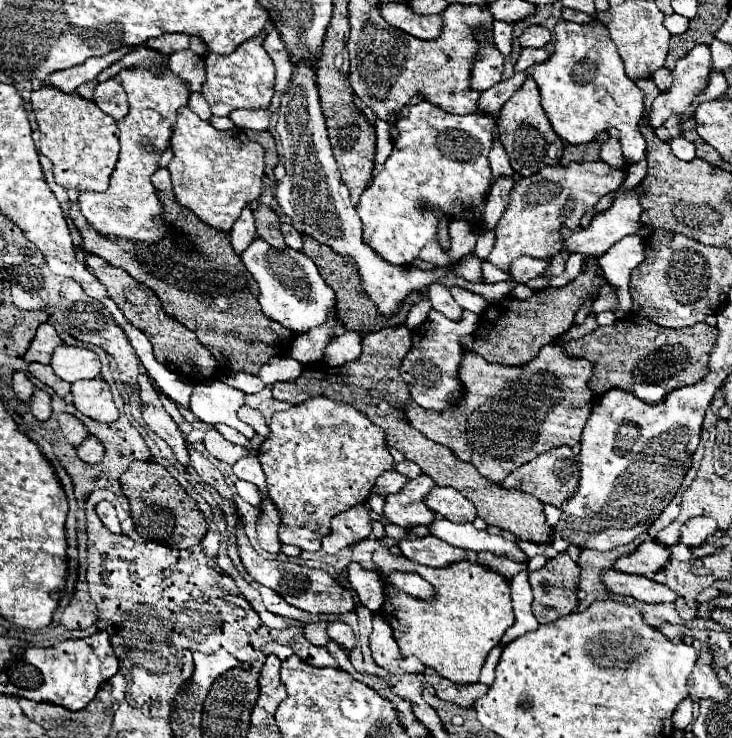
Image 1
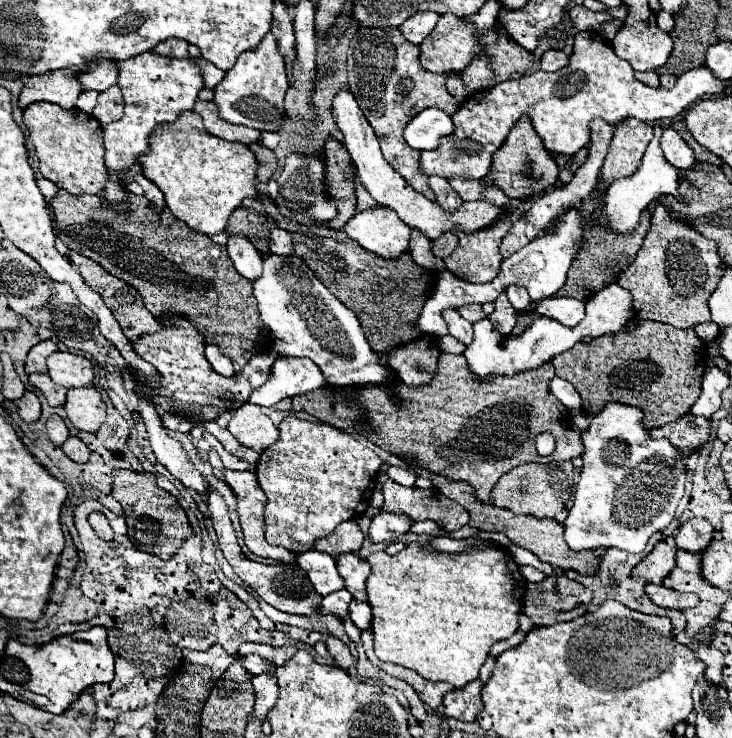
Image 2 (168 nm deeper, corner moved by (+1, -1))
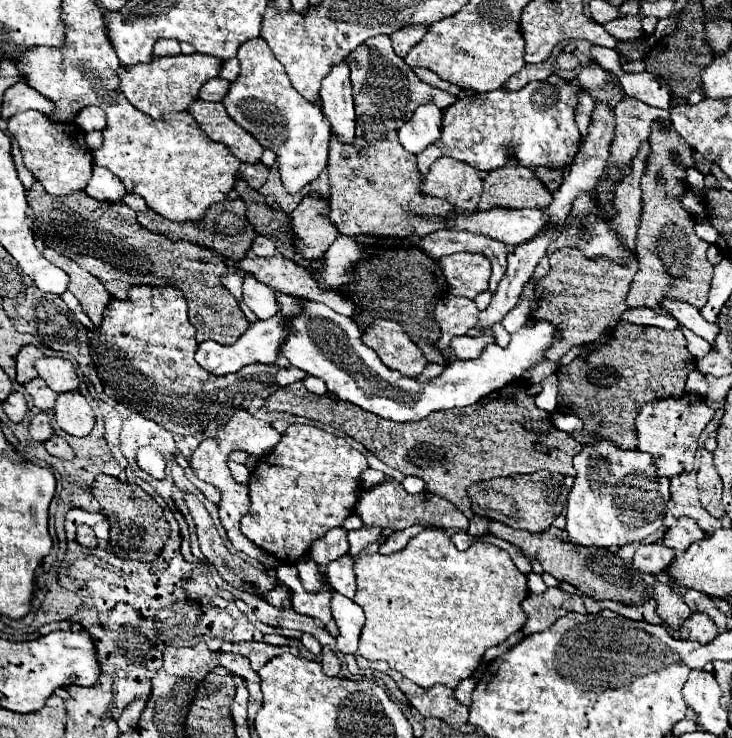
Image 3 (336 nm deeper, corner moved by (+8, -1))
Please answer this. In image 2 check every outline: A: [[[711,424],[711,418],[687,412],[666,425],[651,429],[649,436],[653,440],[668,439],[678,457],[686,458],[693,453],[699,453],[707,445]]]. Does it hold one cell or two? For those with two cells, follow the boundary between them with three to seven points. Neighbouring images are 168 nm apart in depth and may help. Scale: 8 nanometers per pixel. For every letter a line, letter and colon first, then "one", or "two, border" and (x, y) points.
A: one

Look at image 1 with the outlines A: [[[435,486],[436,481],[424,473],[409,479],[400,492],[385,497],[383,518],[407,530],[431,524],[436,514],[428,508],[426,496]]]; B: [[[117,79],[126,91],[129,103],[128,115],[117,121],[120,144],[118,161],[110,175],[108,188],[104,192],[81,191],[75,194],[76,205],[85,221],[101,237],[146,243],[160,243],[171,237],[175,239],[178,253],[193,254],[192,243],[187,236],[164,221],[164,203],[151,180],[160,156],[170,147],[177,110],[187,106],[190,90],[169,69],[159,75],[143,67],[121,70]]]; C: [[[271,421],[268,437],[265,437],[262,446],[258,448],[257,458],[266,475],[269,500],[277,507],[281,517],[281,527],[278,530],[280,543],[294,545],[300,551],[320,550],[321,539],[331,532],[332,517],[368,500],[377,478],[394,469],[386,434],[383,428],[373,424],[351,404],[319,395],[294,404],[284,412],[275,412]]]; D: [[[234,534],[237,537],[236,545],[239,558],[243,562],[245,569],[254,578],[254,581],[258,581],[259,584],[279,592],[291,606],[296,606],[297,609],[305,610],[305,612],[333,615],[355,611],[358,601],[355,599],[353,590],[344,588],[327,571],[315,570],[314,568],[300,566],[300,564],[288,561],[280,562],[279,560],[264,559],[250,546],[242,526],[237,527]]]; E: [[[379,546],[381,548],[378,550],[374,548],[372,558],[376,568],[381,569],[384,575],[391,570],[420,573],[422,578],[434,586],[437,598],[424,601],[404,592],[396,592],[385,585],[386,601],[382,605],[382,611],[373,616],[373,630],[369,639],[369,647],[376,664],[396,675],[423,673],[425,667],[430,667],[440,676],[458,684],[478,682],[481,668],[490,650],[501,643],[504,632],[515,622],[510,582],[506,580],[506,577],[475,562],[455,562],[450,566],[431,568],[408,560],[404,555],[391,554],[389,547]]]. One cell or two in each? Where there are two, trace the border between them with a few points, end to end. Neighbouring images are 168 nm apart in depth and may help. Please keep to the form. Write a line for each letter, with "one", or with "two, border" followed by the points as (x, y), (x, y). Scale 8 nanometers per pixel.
A: one
B: one
C: one
D: one
E: two, border (379, 612), (390, 626), (399, 651), (405, 656), (411, 655), (416, 657), (424, 667)

